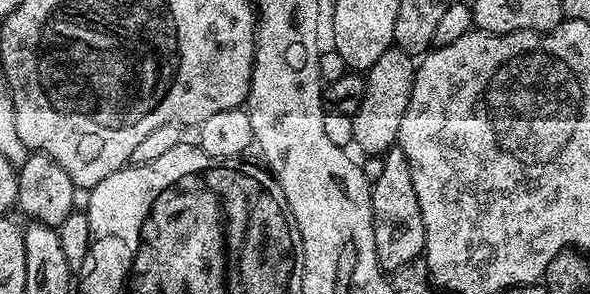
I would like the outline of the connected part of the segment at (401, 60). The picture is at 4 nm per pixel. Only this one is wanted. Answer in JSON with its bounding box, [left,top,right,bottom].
[352,46,416,155]

